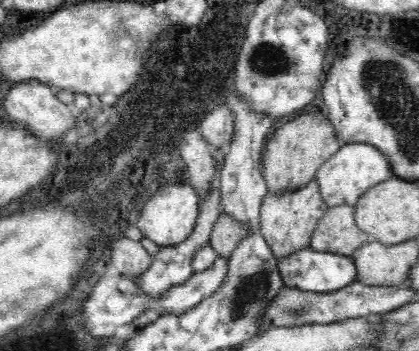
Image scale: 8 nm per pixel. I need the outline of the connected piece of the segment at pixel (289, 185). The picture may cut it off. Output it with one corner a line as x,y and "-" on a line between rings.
322,111
322,113
308,113
308,115
300,113
292,121
278,123
277,130
272,138
267,141
262,156
264,162
262,173
267,183
267,191
270,193
284,193
286,191
298,191
298,189
306,187
314,179
318,169
341,146
325,111

